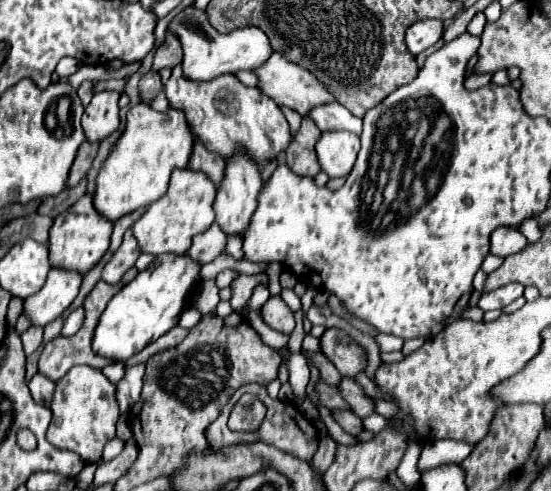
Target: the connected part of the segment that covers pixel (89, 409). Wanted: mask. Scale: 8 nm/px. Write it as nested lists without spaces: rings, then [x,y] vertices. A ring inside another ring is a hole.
[[[73,366],[69,374],[57,380],[51,412],[53,420],[47,428],[47,440],[63,450],[77,452],[87,462],[99,462],[103,446],[115,438],[115,424],[119,420],[117,386],[109,378],[91,366]]]

